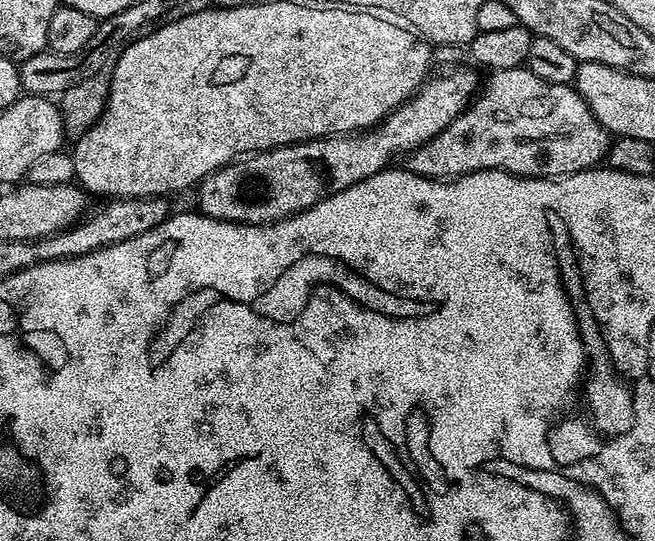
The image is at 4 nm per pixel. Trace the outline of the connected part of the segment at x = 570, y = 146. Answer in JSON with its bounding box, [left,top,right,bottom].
[406,66,610,180]

